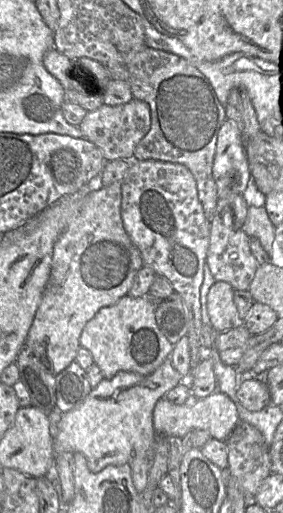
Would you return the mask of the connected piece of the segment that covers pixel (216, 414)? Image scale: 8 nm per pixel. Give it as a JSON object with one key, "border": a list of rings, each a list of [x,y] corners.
{"border":[[[216,391],[210,396],[198,399],[193,405],[175,405],[165,398],[157,401],[153,410],[153,427],[158,436],[180,437],[196,431],[205,430],[212,438],[226,441],[240,421],[236,403],[226,394]]]}

